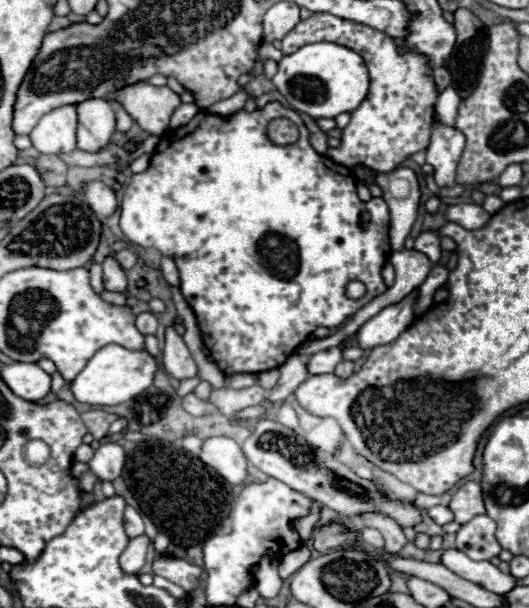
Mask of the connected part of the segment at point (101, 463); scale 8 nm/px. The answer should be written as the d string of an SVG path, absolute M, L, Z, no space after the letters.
M118 443L100 445L98 451L94 453L92 461L90 461L90 471L100 481L114 481L122 473L124 461L126 461L126 453Z

